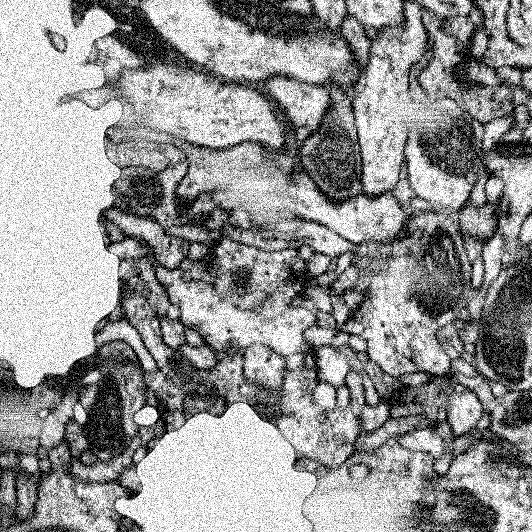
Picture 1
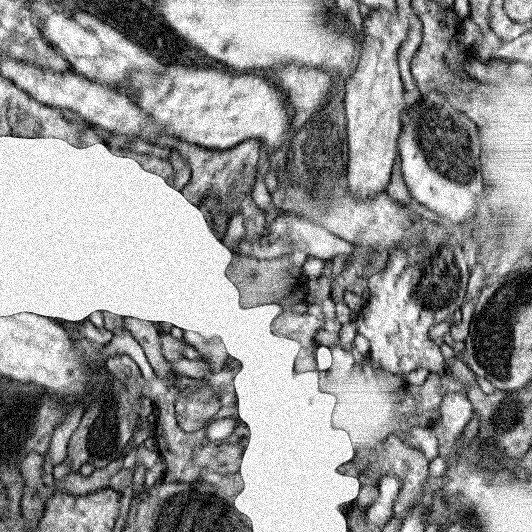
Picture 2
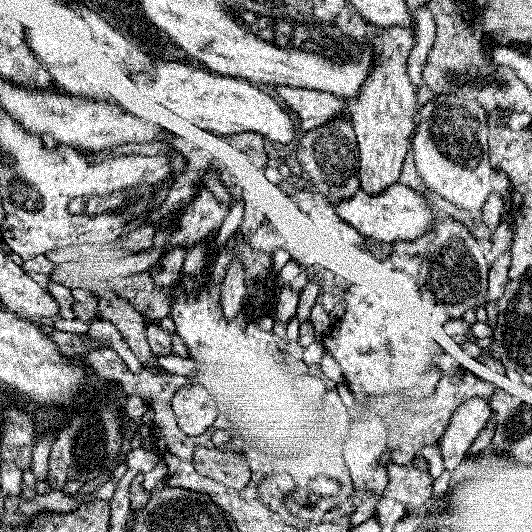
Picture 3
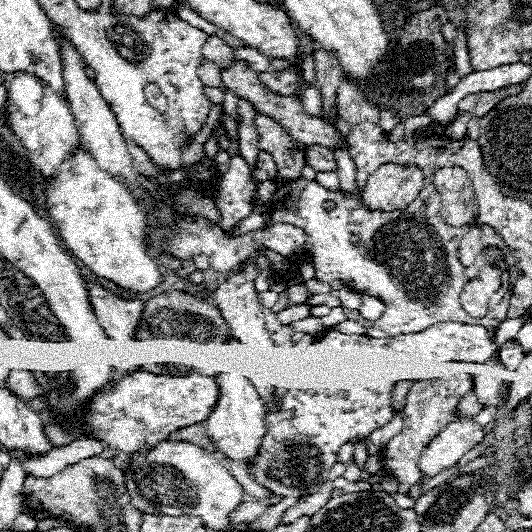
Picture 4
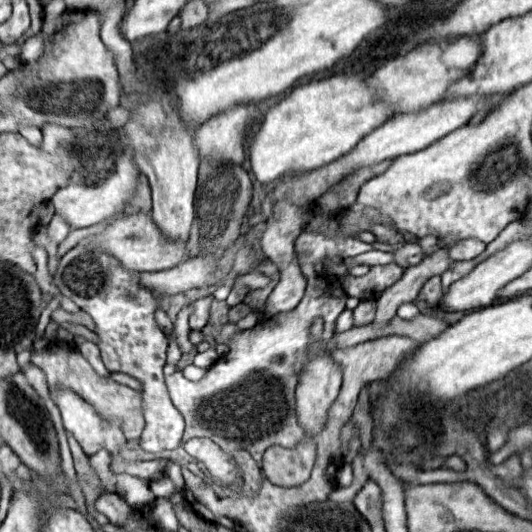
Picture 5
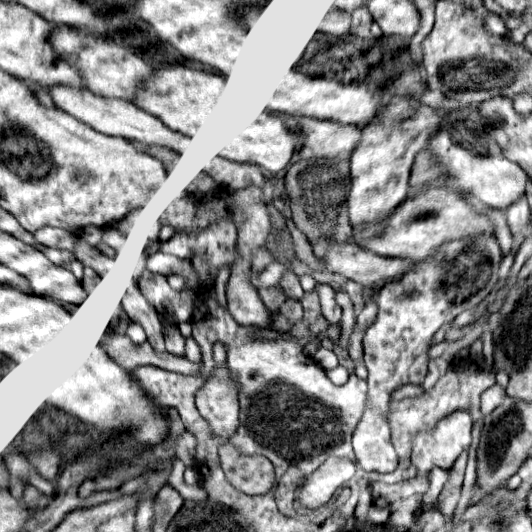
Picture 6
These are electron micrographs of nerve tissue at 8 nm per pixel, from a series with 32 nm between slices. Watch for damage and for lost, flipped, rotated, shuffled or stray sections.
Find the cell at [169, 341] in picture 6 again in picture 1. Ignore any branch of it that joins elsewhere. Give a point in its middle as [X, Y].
[173, 333]

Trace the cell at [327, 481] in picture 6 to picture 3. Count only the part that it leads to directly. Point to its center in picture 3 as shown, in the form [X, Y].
[323, 487]

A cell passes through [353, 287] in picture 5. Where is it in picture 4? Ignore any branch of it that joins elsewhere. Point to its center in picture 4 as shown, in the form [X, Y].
[289, 156]

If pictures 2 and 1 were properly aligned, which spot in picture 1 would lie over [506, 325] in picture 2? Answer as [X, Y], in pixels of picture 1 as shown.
[517, 327]

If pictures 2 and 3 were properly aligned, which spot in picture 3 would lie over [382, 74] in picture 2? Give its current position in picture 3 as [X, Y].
[391, 84]

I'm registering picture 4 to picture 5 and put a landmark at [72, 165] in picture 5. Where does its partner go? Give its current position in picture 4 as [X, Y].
[177, 512]

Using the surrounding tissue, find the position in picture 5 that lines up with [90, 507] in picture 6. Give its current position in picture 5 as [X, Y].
[454, 483]

